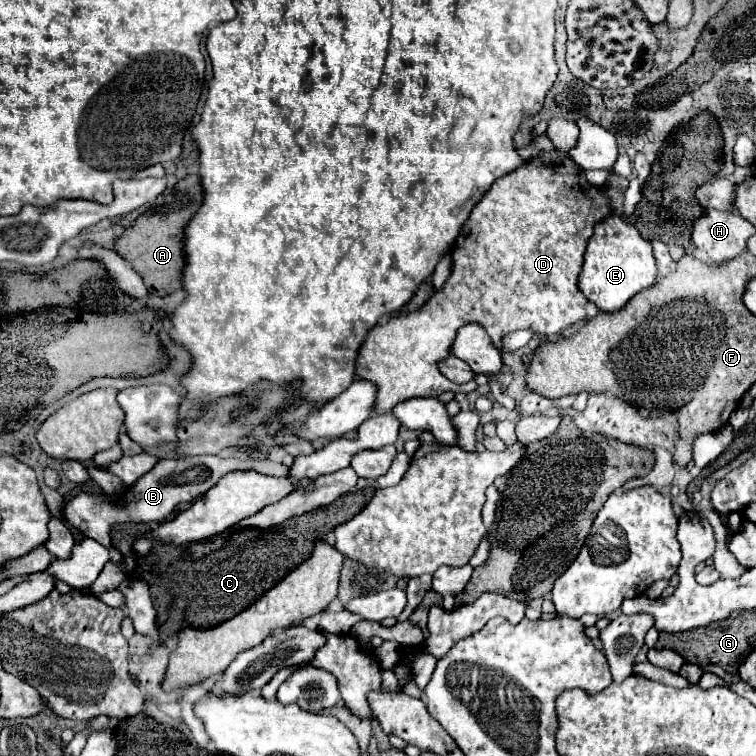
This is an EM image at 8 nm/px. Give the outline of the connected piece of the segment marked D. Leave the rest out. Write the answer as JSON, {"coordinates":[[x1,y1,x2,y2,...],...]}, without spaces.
{"coordinates":[[525,163,523,167,519,167,517,171,497,179,493,183,493,187,483,195,483,199,475,205,475,209,471,211,471,217,465,221,459,237,455,239,455,249,453,249,453,273,449,275,449,279,445,281,445,285,441,289,437,289,431,294,431,299,417,311,417,313,411,313,411,315,401,315,401,317,393,317,389,319,385,325,377,325,373,327,363,345,359,347,359,355,357,355,357,365,355,365,355,379,369,379,375,387,377,387,377,399,375,399,375,407,373,407,373,415,383,415,383,413,389,413,393,411,393,407,397,403,403,403,405,399,413,399,413,397,439,397,443,391,469,391,469,385,455,385,451,383,449,379,445,379,439,369,437,369,437,361,445,359,450,354,451,345,453,345,453,339,455,339,455,333,461,325,467,325,467,323,479,323,487,329,487,333,491,335,495,347,501,347,501,337,509,331,517,331,517,329,533,329,537,335,545,335,545,337,555,337,559,335,563,329,567,327,573,327,577,323,581,323,585,319,585,303,587,299,583,297,583,293,577,289,577,275,581,271,581,265,583,265,583,253,585,253,585,247,587,247,587,241,589,237,593,235,593,227,595,223,599,223,601,219,605,219,607,215,611,213,609,209,609,201,607,201,607,195,605,195,605,185,601,187,593,187,590,183,587,183,585,179,585,170,580,167,580,172,577,173,575,169,571,167,547,167,545,163,539,163,539,165,531,165]]}

